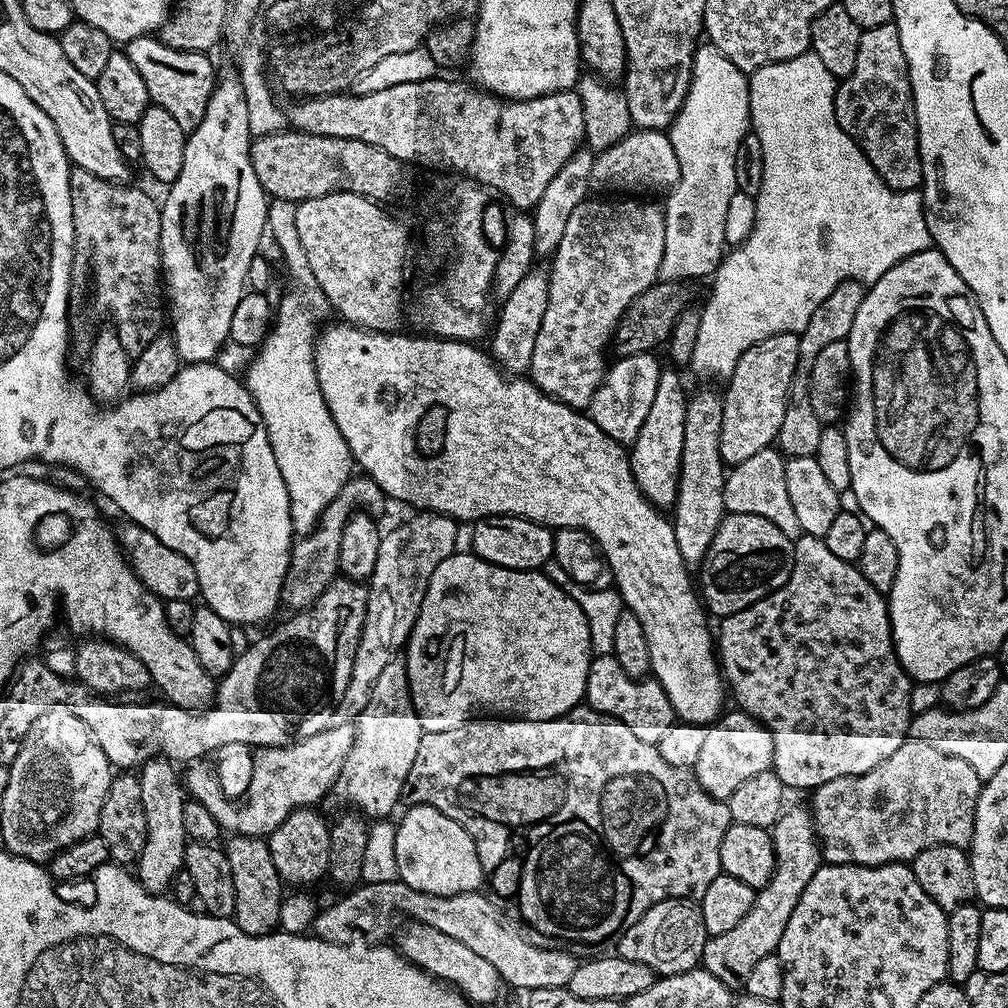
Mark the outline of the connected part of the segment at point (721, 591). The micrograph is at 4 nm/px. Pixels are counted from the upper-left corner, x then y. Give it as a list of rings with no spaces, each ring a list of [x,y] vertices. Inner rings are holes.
[[[727,513],[698,569],[698,590],[705,609],[713,617],[723,618],[738,610],[746,610],[746,606],[781,588],[790,578],[794,566],[793,543],[793,537],[782,534],[774,522],[758,514]]]

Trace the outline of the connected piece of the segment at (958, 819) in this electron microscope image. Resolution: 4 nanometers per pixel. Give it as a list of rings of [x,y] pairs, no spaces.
[[[905,740],[886,762],[878,762],[866,774],[834,778],[811,793],[810,819],[820,841],[823,859],[829,864],[878,866],[911,862],[919,852],[935,844],[949,844],[967,849],[974,834],[974,810],[982,781],[972,767],[938,750],[925,740]]]

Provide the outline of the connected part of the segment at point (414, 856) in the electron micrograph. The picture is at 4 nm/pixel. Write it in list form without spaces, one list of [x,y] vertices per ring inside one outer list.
[[[413,804],[396,824],[394,854],[398,854],[398,879],[419,892],[435,896],[457,896],[463,892],[474,892],[481,887],[486,873],[479,864],[479,856],[470,834],[446,818],[434,806]]]

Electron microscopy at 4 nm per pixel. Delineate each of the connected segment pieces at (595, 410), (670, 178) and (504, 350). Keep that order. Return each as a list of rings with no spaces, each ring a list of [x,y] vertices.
[[[652,352],[619,357],[605,371],[604,381],[586,409],[592,421],[622,445],[630,446],[635,442],[638,430],[642,430],[642,422],[646,422],[646,414],[650,414],[650,406],[654,403],[654,390],[658,390],[658,378],[662,371],[662,364],[654,357]]]
[[[635,129],[626,138],[593,157],[589,189],[600,194],[639,194],[650,192],[665,193],[677,184],[681,177],[681,166],[674,153],[673,144],[665,131]]]
[[[533,270],[526,274],[526,278],[522,278],[522,282],[518,282],[518,286],[514,286],[513,292],[499,305],[500,317],[497,320],[495,317],[490,332],[490,355],[501,372],[520,378],[531,369],[534,341],[538,339],[538,330],[542,327],[542,314],[546,312],[547,301],[547,275],[543,271],[540,273],[539,270]]]

